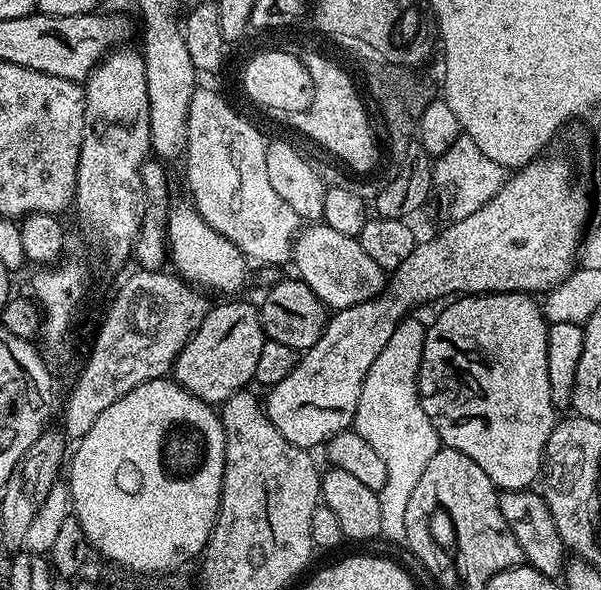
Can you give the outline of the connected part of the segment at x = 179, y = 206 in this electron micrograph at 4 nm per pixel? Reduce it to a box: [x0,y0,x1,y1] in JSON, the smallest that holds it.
[165,201,247,296]

